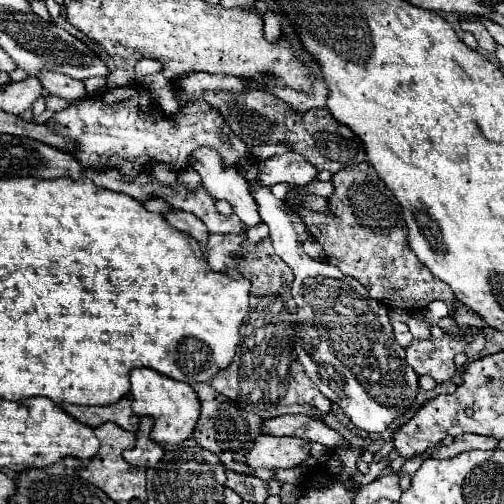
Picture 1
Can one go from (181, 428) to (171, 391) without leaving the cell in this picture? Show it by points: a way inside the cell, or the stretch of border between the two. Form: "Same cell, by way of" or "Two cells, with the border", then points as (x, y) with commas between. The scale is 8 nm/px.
Same cell, by way of (183, 414)

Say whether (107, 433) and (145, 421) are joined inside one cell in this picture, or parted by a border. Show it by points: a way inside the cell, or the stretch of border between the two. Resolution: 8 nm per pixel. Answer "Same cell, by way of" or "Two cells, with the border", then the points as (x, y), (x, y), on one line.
Two cells, with the border (135, 433), (135, 446), (125, 449), (122, 452), (122, 458), (130, 466), (144, 467), (146, 469)

